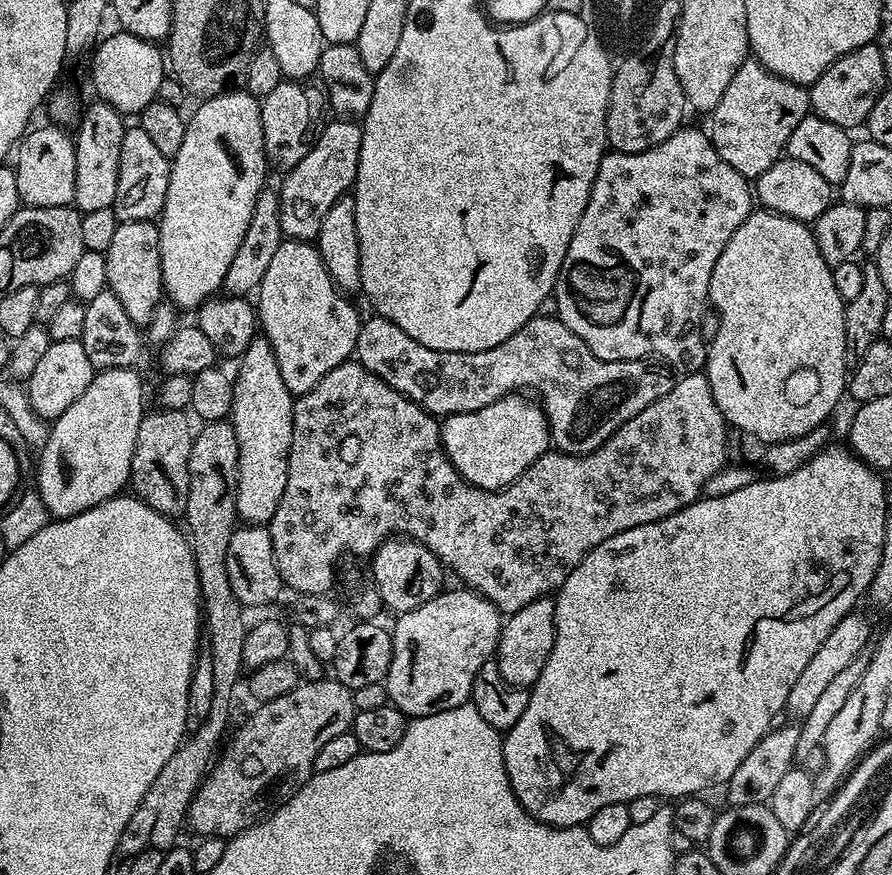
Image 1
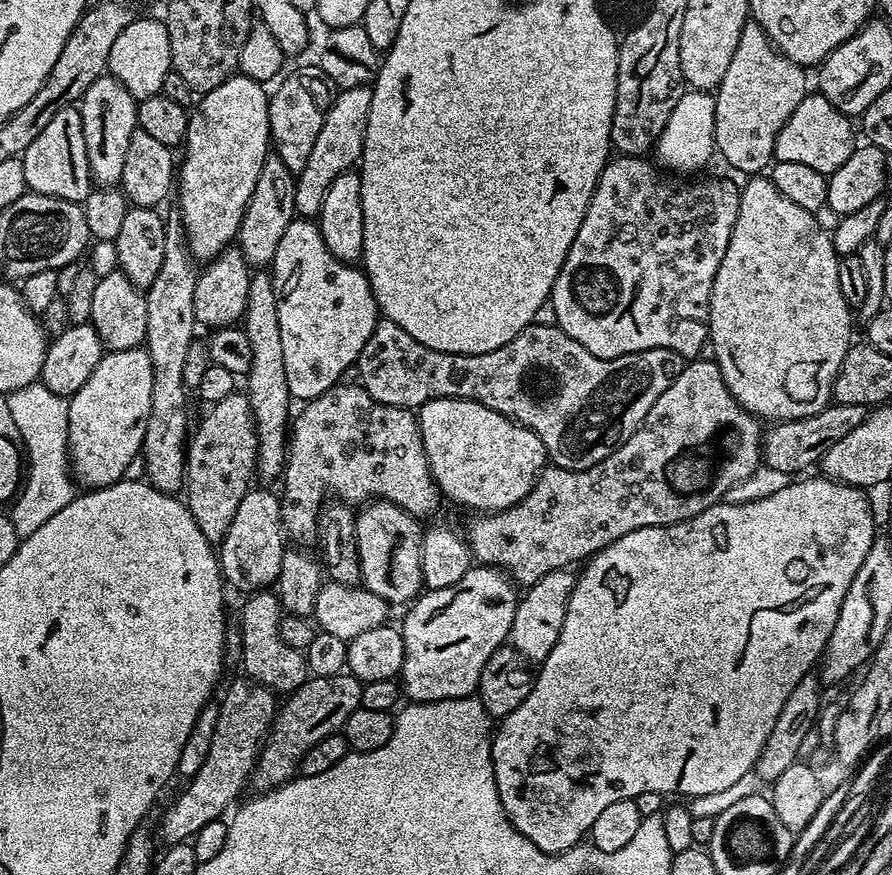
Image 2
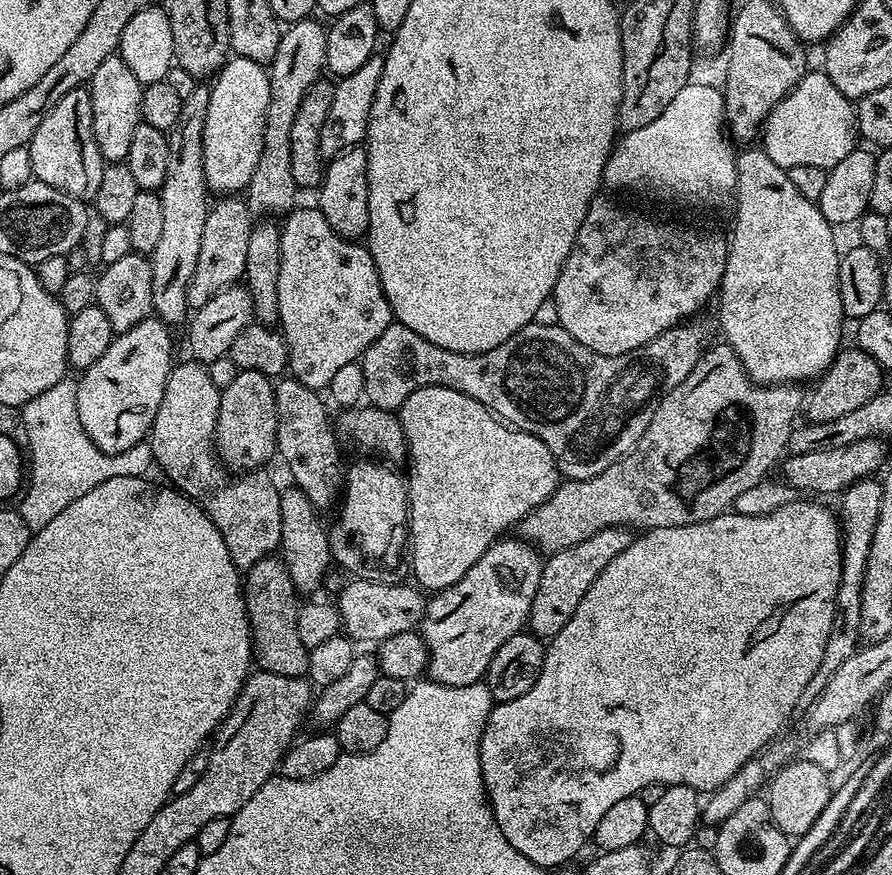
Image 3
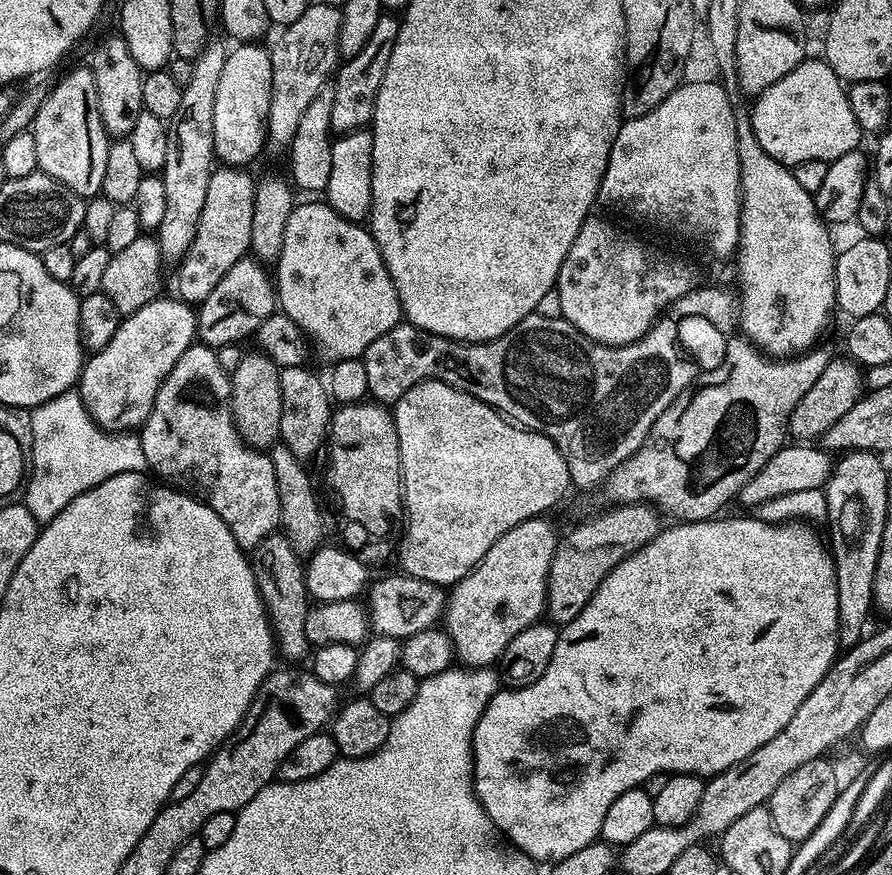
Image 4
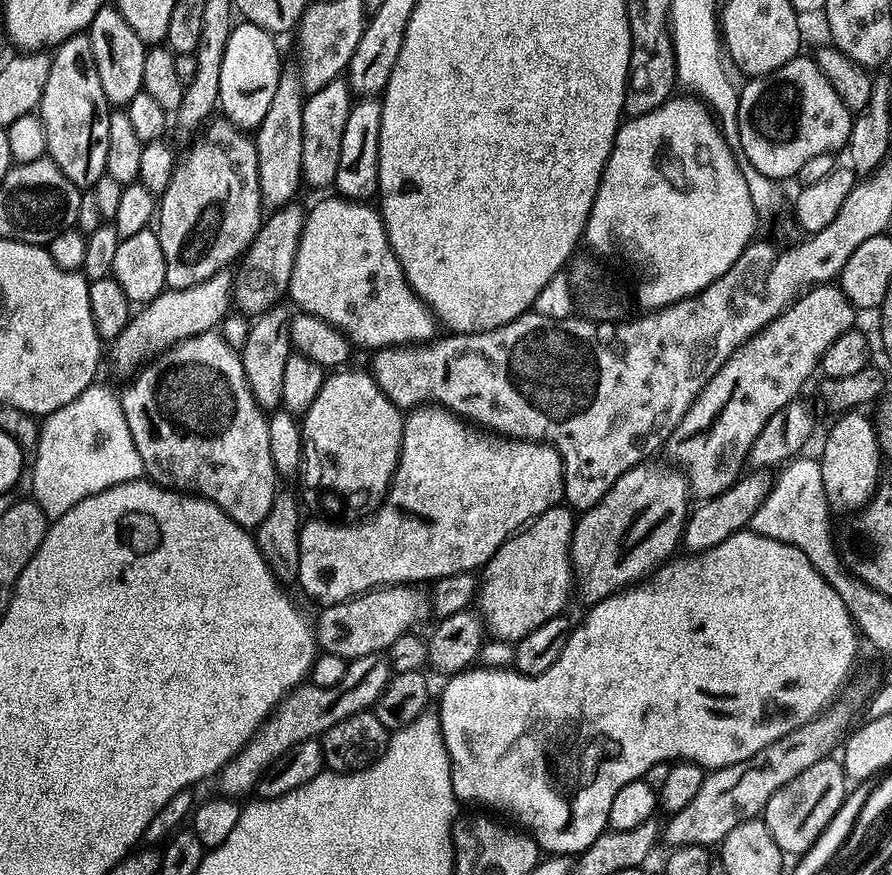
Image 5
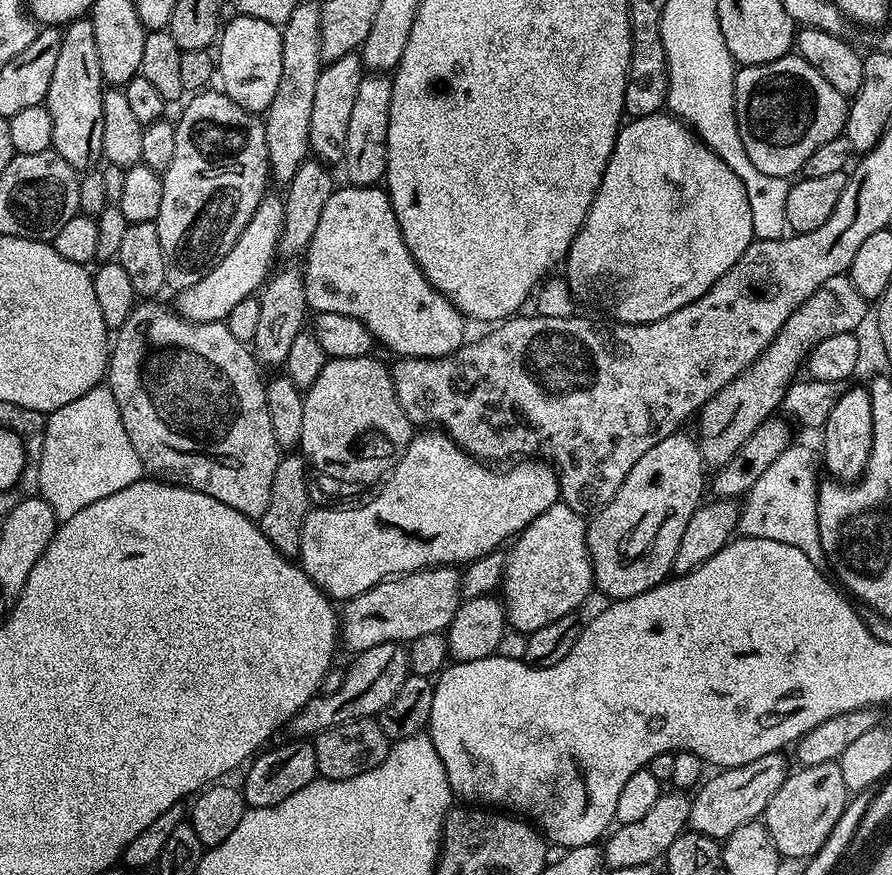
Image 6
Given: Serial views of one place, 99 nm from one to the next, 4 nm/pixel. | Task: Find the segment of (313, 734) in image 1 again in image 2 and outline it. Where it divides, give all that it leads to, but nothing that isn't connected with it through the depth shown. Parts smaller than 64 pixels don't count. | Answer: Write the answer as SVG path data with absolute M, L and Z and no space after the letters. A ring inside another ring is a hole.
M339 674L332 677L313 675L300 689L291 693L288 700L279 705L272 731L260 749L260 757L256 760L256 771L250 781L256 790L271 790L288 783L297 775L300 760L314 746L314 742L322 742L330 734L341 731L348 715L360 707L363 683L351 674Z

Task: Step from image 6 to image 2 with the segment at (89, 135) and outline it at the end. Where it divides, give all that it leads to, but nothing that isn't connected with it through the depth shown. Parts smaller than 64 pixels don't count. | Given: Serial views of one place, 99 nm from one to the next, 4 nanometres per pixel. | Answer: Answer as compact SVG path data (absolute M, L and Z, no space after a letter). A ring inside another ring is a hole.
M64 107L54 114L42 132L31 142L22 155L28 191L62 198L66 202L83 205L92 192L94 181L86 156L83 124L79 107Z

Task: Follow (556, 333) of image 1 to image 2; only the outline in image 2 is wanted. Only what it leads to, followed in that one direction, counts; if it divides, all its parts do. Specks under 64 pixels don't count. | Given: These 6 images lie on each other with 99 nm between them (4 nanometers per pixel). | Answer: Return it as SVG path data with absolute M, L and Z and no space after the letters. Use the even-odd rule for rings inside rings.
M381 319L366 346L362 346L354 372L360 375L358 383L368 391L370 398L386 406L418 410L426 402L438 398L478 402L538 433L547 459L555 467L575 472L586 470L602 462L602 458L622 446L626 438L638 430L642 418L650 414L650 406L654 406L660 395L676 381L676 375L684 369L685 361L674 350L665 348L627 352L624 356L603 360L590 354L586 346L574 342L574 338L567 336L560 328L551 323L540 323L529 324L513 340L506 342L506 346L498 346L498 350L467 356L430 350L430 346L422 346L422 342L410 338L402 326Z

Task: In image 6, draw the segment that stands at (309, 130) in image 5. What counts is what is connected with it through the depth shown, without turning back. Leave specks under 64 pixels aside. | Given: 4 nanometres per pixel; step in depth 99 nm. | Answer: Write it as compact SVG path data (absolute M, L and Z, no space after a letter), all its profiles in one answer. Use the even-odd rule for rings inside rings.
M351 54L337 60L329 60L318 74L318 86L314 90L314 107L310 110L309 149L329 166L336 166L346 154L346 133L350 126L350 113L354 107L354 97L358 86L366 74L359 55Z

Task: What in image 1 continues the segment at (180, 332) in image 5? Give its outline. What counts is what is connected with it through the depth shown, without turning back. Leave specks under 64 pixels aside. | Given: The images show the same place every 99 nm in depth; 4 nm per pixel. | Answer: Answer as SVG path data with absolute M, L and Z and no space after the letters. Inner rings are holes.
M135 367L131 368L105 368L97 371L93 375L90 386L86 386L86 390L82 390L82 394L78 398L78 402L73 402L57 420L51 421L48 430L48 441L42 445L38 452L38 463L35 465L34 474L36 476L35 491L39 492L42 502L46 506L49 517L67 518L74 514L82 514L86 510L90 510L94 506L98 506L102 502L106 502L110 498L121 495L129 487L132 479L132 459L134 458L134 446L138 438L138 426L142 422L146 405L144 405L144 384L140 381L140 376L136 373Z

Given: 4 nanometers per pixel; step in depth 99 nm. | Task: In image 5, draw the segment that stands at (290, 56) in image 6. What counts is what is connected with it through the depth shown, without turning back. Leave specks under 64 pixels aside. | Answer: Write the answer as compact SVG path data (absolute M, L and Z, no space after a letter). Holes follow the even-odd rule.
M281 71L278 90L274 90L274 98L270 102L270 110L266 110L266 118L262 118L260 127L255 129L256 153L258 154L258 190L260 203L265 209L277 210L297 199L296 191L302 188L302 110L304 109L304 92L300 86L299 75L295 71Z

